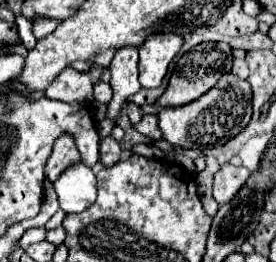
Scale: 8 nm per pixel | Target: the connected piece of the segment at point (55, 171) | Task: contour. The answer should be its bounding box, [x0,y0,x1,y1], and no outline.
[46,133,80,181]

